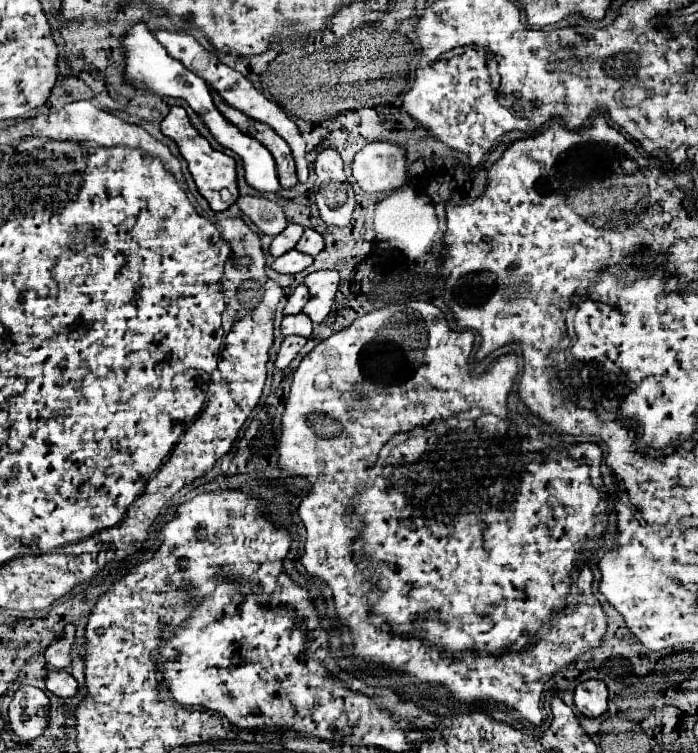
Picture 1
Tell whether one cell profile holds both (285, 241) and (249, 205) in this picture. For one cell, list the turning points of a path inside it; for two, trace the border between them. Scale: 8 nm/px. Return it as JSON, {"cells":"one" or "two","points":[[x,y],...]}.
{"cells":"two","points":[[274,237],[281,234],[281,232],[283,232],[283,230],[285,230],[285,228],[288,226],[288,223]]}

